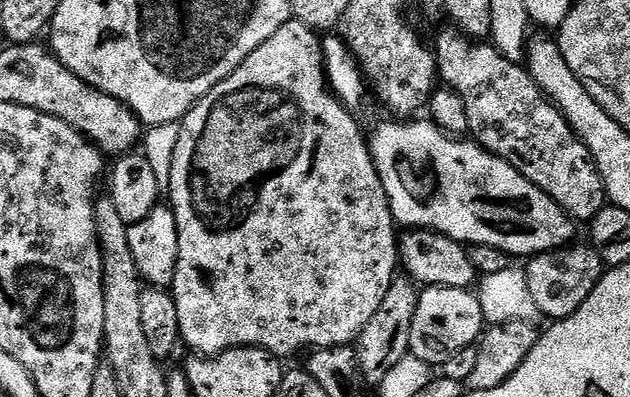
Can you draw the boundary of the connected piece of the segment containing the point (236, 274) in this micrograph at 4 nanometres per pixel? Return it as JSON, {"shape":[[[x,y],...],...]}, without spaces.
{"shape":[[[292,18],[287,21],[285,26],[281,26],[281,30],[277,30],[277,34],[273,34],[273,38],[269,38],[264,44],[257,46],[257,50],[253,50],[253,54],[249,58],[245,58],[245,62],[241,62],[241,66],[235,73],[229,78],[222,80],[217,86],[213,86],[213,90],[209,90],[209,94],[202,96],[187,111],[186,116],[183,117],[179,130],[177,150],[169,161],[169,168],[171,168],[171,200],[169,200],[169,206],[175,212],[175,217],[177,218],[177,270],[175,271],[173,295],[177,302],[179,335],[182,343],[184,345],[188,344],[192,348],[190,350],[192,353],[208,357],[220,356],[222,352],[228,352],[234,348],[264,348],[266,352],[271,352],[275,356],[288,358],[287,356],[295,356],[298,352],[303,351],[303,353],[306,353],[308,350],[351,346],[358,341],[359,336],[365,330],[365,326],[369,326],[369,318],[373,318],[373,314],[377,314],[377,306],[381,306],[381,302],[385,302],[385,294],[389,294],[389,286],[395,281],[397,269],[401,264],[399,258],[400,237],[397,235],[397,232],[395,236],[397,225],[387,201],[385,186],[377,174],[375,159],[371,156],[371,146],[368,137],[365,135],[365,132],[363,136],[363,132],[359,129],[359,124],[355,121],[355,116],[351,112],[354,111],[344,104],[329,87],[328,73],[325,71],[325,48],[321,43],[320,33],[302,24],[299,20]]]}

